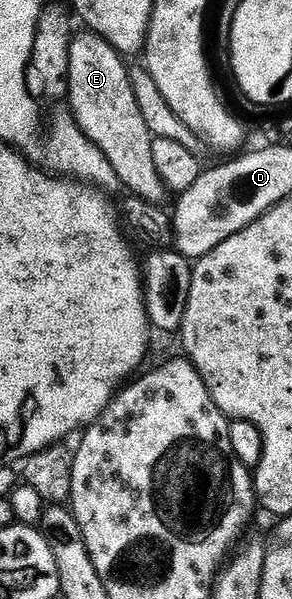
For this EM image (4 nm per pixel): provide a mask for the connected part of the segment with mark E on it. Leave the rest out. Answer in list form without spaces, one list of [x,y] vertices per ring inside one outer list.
[[[94,34],[76,35],[71,41],[69,50],[69,70],[65,92],[71,95],[69,111],[82,130],[109,158],[109,166],[117,170],[117,178],[124,189],[128,188],[132,197],[146,200],[148,204],[162,205],[163,199],[169,196],[167,187],[161,182],[161,174],[157,174],[157,166],[153,163],[153,133],[145,122],[131,86],[131,75],[128,67],[123,66],[124,57],[111,47],[111,43]]]

